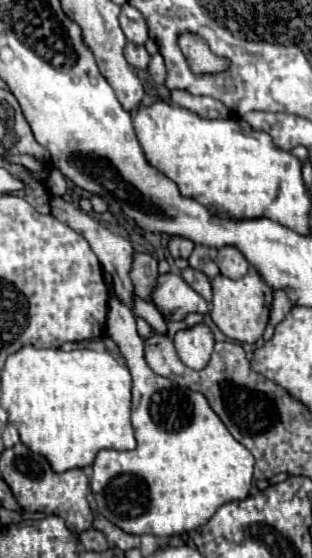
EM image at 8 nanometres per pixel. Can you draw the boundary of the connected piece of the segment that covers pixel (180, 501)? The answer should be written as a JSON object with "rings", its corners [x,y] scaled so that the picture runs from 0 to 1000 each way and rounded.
{"rings":[[[353,534],[346,545],[340,599],[378,616],[423,670],[423,763],[442,796],[417,810],[314,810],[301,824],[301,849],[288,857],[288,875],[308,892],[314,918],[410,957],[551,961],[654,943],[705,907],[788,892],[808,871],[814,817],[744,785],[731,767],[686,742],[686,735],[667,728],[667,717],[647,706],[583,695],[551,681],[519,677],[481,663],[481,656],[462,645],[462,609],[436,591],[436,570],[423,556],[372,534]]]}

